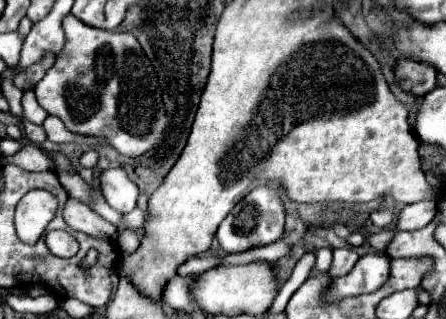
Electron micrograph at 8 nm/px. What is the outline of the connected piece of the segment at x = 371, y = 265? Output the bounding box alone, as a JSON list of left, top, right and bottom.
[329,252,389,300]

